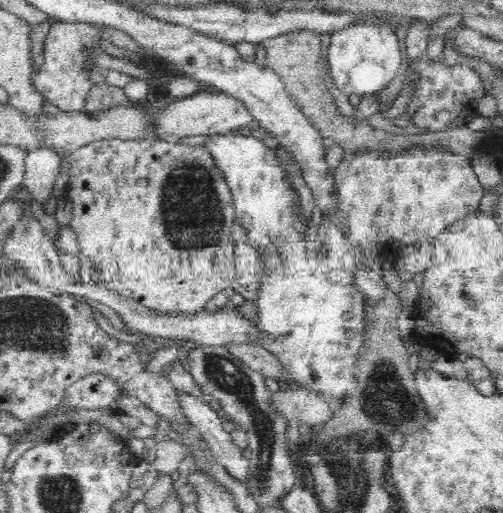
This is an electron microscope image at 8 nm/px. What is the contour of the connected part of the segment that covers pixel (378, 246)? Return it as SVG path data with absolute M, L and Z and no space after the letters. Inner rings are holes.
M414 147L412 150L409 150L409 153L399 154L399 156L395 156L395 158L378 158L376 152L371 152L371 154L366 154L366 152L365 154L345 154L343 160L334 170L334 177L337 189L339 189L340 193L342 212L335 217L323 219L318 232L319 239L321 239L323 243L326 244L326 247L329 248L326 266L331 271L331 279L335 279L335 281L339 281L339 283L345 283L348 285L355 284L352 274L357 268L357 264L361 264L361 262L370 263L370 268L381 273L381 276L383 276L387 270L391 272L409 271L413 274L425 272L431 265L433 239L436 236L441 235L441 232L446 230L450 224L453 224L453 222L478 211L481 200L485 194L484 187L473 171L470 157L467 157L466 155L456 155L443 150L440 152L435 148L424 149L421 147ZM345 230L349 230L349 236L344 236Z

